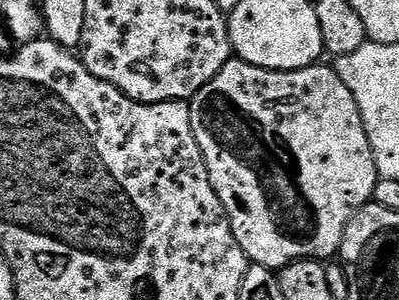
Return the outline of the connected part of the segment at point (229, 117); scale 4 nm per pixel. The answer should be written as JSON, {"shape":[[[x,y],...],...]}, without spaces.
{"shape":[[[234,56],[215,77],[203,84],[203,88],[199,88],[197,95],[189,102],[191,132],[195,132],[195,140],[205,157],[211,184],[227,212],[229,223],[235,232],[235,240],[239,240],[239,248],[243,248],[252,265],[265,266],[274,272],[279,272],[284,266],[289,266],[301,258],[329,260],[325,258],[331,257],[332,254],[334,257],[340,251],[345,229],[353,215],[373,202],[378,176],[371,144],[363,128],[363,116],[359,116],[359,104],[355,104],[351,88],[343,84],[336,69],[332,65],[325,65],[314,64],[298,70],[268,70],[255,68],[255,64],[247,64],[242,58]]]}

